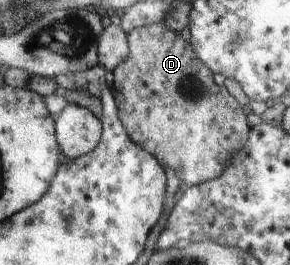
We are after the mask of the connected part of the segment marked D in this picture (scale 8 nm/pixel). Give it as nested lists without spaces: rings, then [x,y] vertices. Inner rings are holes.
[[[164,22],[154,23],[152,25],[146,25],[141,28],[133,29],[128,33],[129,43],[129,57],[124,63],[118,65],[113,71],[114,82],[113,90],[116,97],[117,109],[120,111],[120,119],[122,125],[128,131],[129,137],[138,145],[144,147],[150,152],[150,155],[158,158],[158,161],[162,161],[164,165],[168,165],[172,171],[174,171],[177,177],[187,183],[188,186],[196,184],[204,184],[205,181],[218,179],[225,171],[225,168],[230,165],[234,153],[240,151],[245,147],[246,140],[249,139],[250,125],[248,125],[248,119],[242,111],[242,107],[238,105],[238,101],[226,91],[224,86],[218,87],[214,81],[212,81],[212,70],[198,57],[197,51],[193,49],[187,41],[182,38],[181,33],[176,33],[171,30]]]

